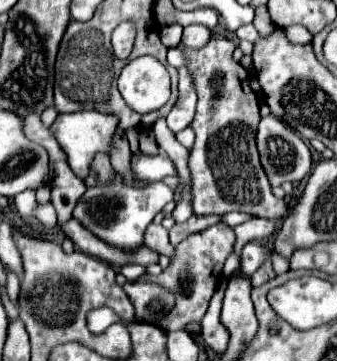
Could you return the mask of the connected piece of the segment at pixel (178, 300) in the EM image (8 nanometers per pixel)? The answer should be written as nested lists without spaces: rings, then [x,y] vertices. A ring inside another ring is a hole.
[[[217,223],[213,227],[207,227],[199,233],[189,235],[179,245],[175,245],[175,255],[171,257],[171,263],[167,269],[163,269],[163,273],[159,273],[159,275],[145,273],[143,277],[137,279],[137,281],[145,281],[145,283],[159,283],[161,287],[167,287],[167,291],[171,291],[175,297],[175,307],[163,319],[159,319],[161,329],[179,331],[187,323],[199,323],[203,319],[209,299],[219,283],[223,261],[231,253],[233,243],[235,243],[233,229],[225,223]]]

